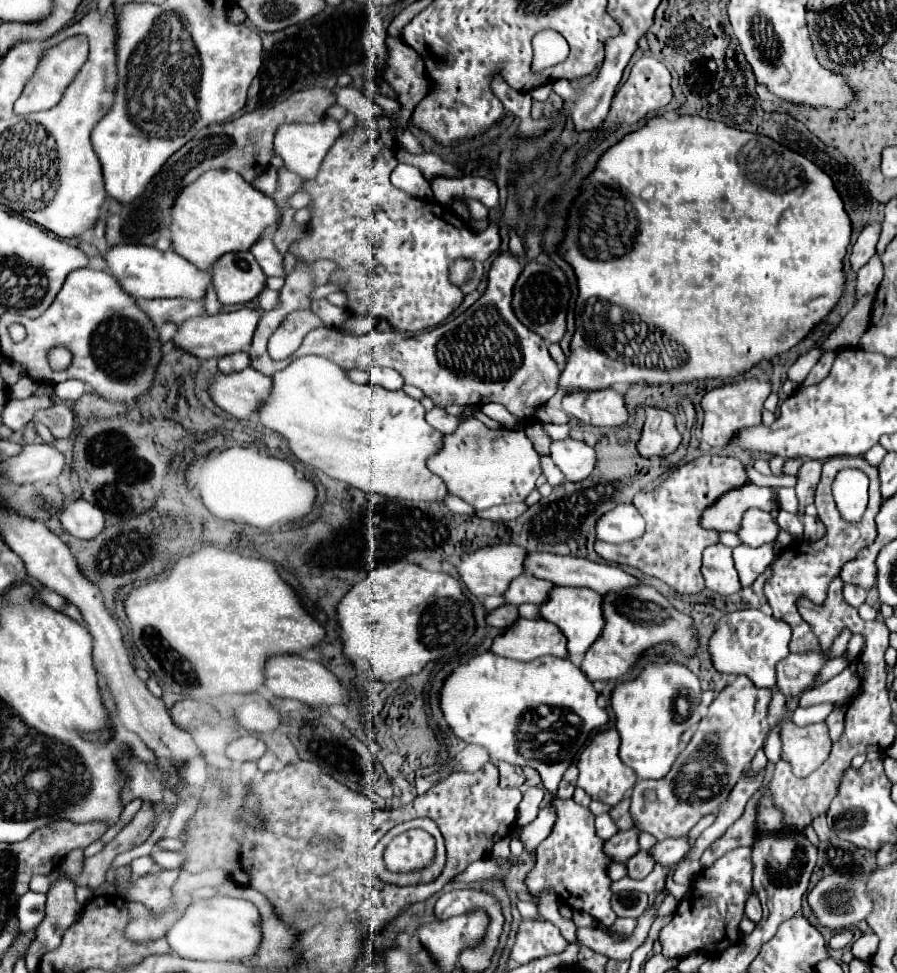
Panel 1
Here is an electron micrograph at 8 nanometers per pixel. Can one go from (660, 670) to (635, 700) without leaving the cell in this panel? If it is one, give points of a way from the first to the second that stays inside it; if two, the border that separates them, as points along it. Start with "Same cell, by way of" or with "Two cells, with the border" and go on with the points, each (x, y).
Same cell, by way of (644, 693)

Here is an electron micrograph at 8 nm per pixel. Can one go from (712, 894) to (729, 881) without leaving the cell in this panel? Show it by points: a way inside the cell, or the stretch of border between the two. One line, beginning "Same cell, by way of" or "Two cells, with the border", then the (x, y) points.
Same cell, by way of (720, 884)

